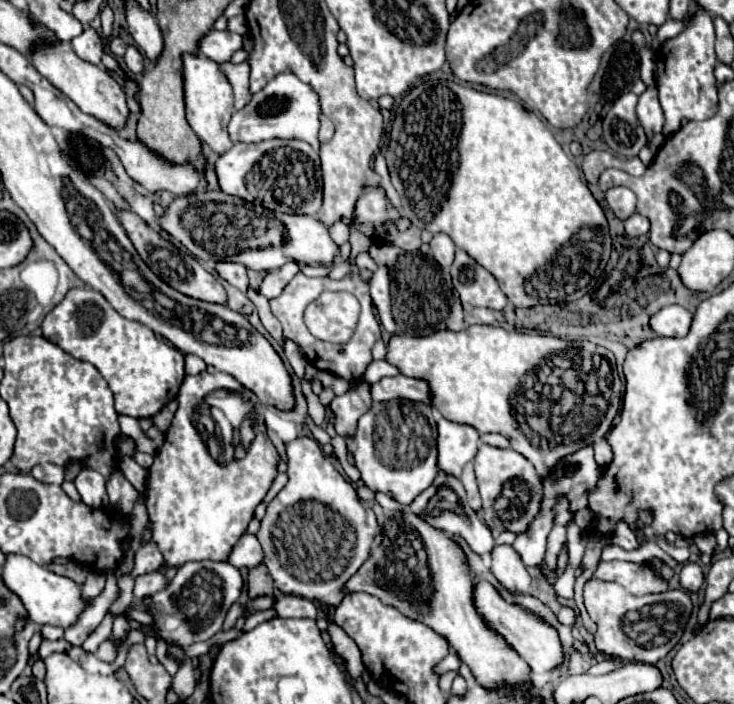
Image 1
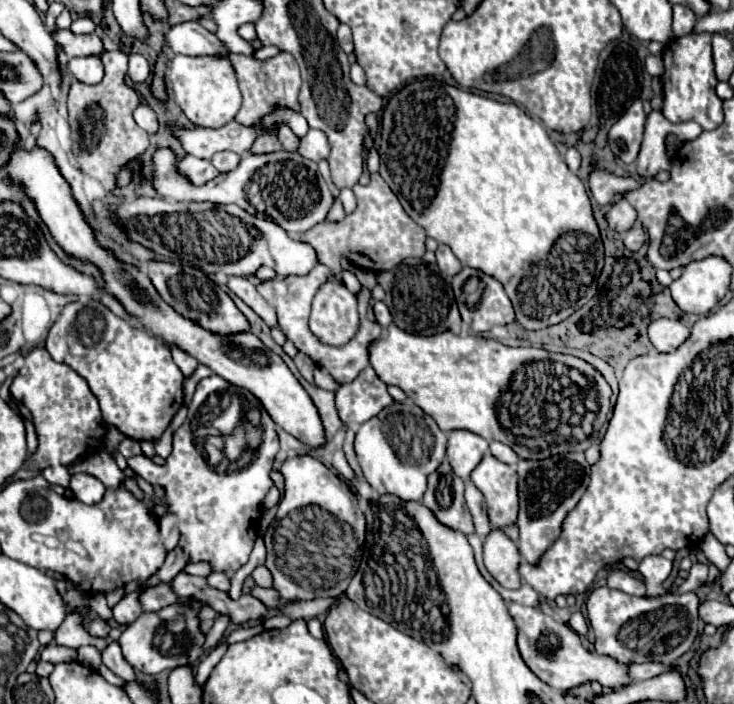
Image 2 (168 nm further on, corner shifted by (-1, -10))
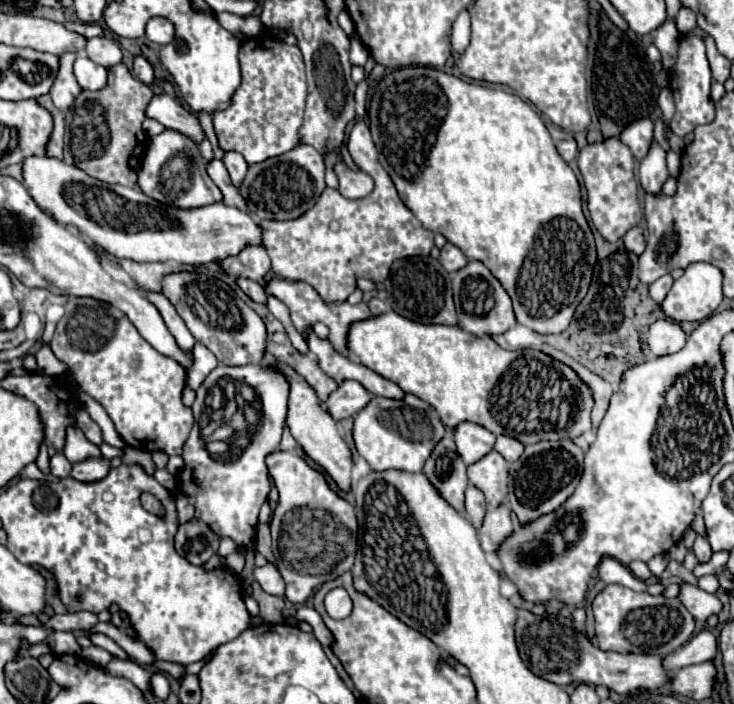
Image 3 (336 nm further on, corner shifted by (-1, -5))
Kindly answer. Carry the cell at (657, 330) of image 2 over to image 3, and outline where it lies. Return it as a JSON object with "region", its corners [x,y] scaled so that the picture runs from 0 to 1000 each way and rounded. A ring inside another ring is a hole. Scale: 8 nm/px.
{"region":[[[898,453],[887,462],[887,467],[881,473],[881,487],[892,507],[914,504],[933,493],[933,473],[928,470],[928,464],[920,456]]]}

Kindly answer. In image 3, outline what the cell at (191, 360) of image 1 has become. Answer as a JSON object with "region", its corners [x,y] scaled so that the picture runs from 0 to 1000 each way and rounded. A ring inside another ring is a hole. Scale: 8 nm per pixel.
{"region":[[[195,413],[195,416],[217,439],[217,445],[219,445],[228,467],[241,482],[241,490],[247,490],[247,496],[252,496],[252,499],[260,499],[263,490],[266,490],[266,482],[263,482],[260,470],[255,467],[252,456],[244,450],[244,445],[238,442],[238,436],[233,433],[233,428],[222,416],[208,416],[208,413]]]}

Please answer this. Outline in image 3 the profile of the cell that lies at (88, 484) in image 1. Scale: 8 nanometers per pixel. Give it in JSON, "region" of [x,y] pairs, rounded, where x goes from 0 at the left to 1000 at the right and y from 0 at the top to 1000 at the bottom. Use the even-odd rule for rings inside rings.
{"region":[[[124,649],[124,652],[116,652],[116,655],[108,655],[99,661],[99,669],[97,675],[105,680],[105,683],[135,683],[140,680],[146,672],[149,672],[151,661],[143,649]]]}

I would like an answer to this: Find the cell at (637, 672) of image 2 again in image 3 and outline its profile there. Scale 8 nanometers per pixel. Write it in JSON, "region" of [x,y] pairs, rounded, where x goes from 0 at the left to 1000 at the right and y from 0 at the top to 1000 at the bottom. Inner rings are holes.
{"region":[[[955,896],[941,911],[936,911],[928,922],[911,928],[903,936],[903,942],[917,956],[917,953],[922,953],[928,947],[966,939],[974,930],[977,930],[977,905],[969,896]]]}

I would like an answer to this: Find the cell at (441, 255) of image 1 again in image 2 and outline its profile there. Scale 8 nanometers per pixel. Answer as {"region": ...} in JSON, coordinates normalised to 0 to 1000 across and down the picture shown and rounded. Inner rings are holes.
{"region":[[[598,347],[598,352],[595,352],[593,361],[595,361],[595,378],[598,378],[601,389],[617,392],[617,389],[623,389],[623,384],[628,384],[628,372],[620,366],[620,361],[614,358],[612,349]]]}

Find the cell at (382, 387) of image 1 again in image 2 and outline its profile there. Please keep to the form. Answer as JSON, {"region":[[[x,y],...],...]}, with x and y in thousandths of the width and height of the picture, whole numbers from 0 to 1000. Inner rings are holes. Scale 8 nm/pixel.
{"region":[[[500,520],[481,543],[462,548],[462,557],[456,560],[456,571],[459,571],[462,594],[470,602],[481,597],[495,602],[503,594],[514,591],[522,580],[527,580],[538,568],[525,554],[525,543],[511,531],[505,520]]]}

